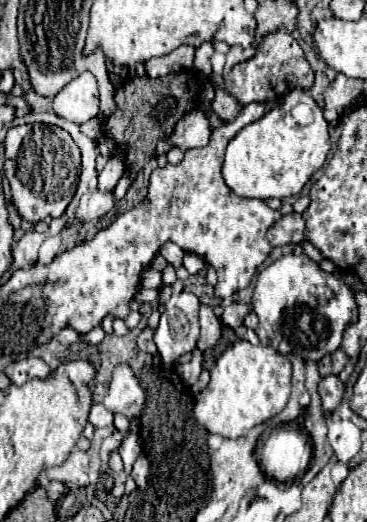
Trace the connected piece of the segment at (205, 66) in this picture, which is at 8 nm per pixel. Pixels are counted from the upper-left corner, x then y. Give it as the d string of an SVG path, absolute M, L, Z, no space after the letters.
M204 42L200 48L196 48L196 58L194 58L194 68L202 74L202 76L210 76L212 74L212 54L214 54L214 46L210 42Z

